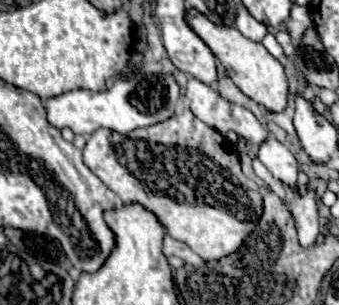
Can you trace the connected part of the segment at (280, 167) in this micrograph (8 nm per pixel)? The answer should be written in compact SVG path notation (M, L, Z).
M274 136L262 144L258 160L268 168L268 172L290 188L298 188L298 162L292 152L280 144Z

